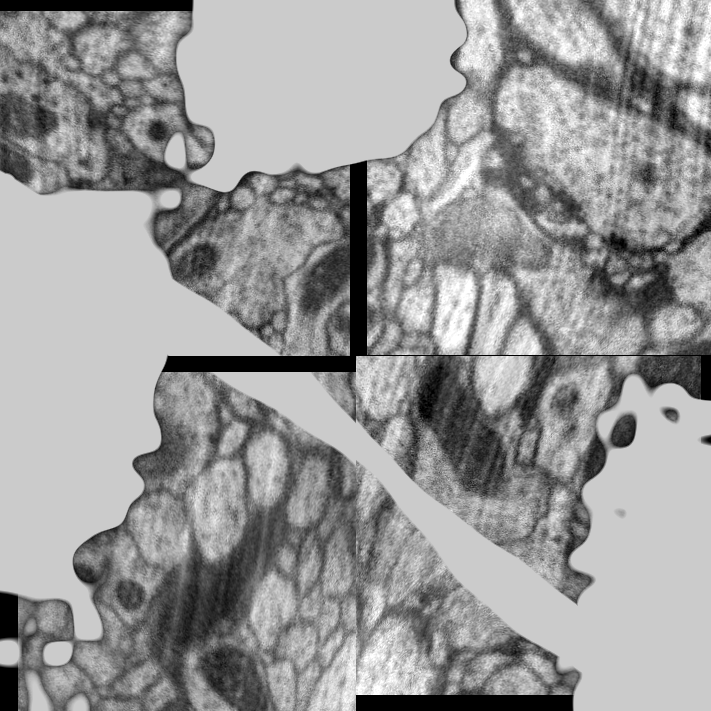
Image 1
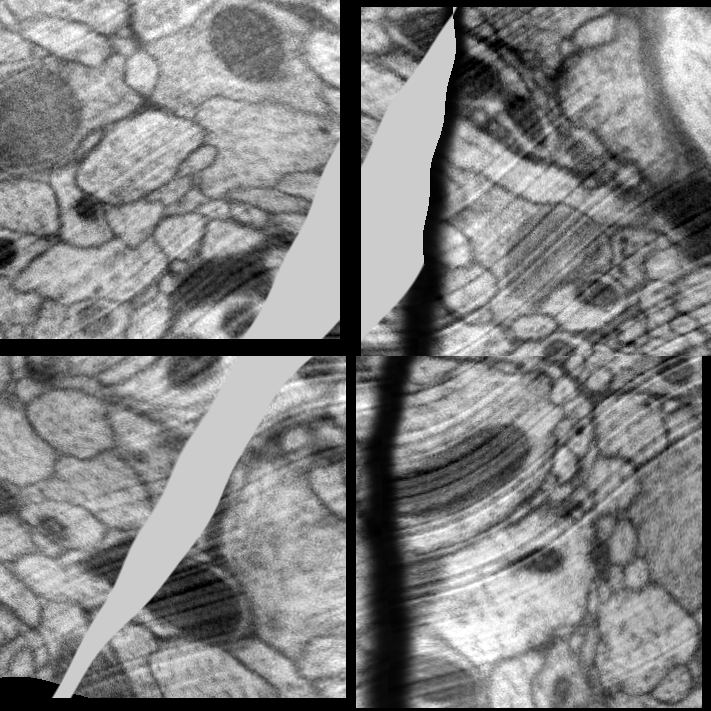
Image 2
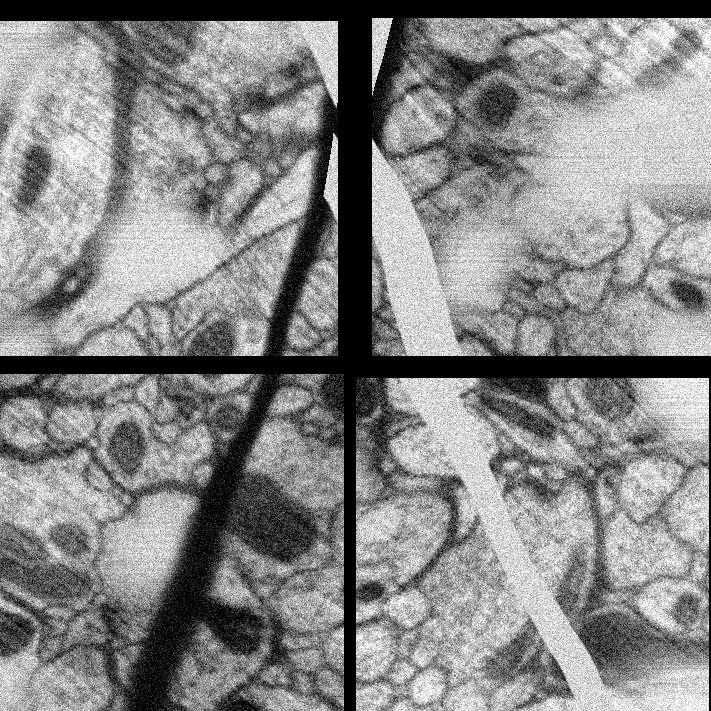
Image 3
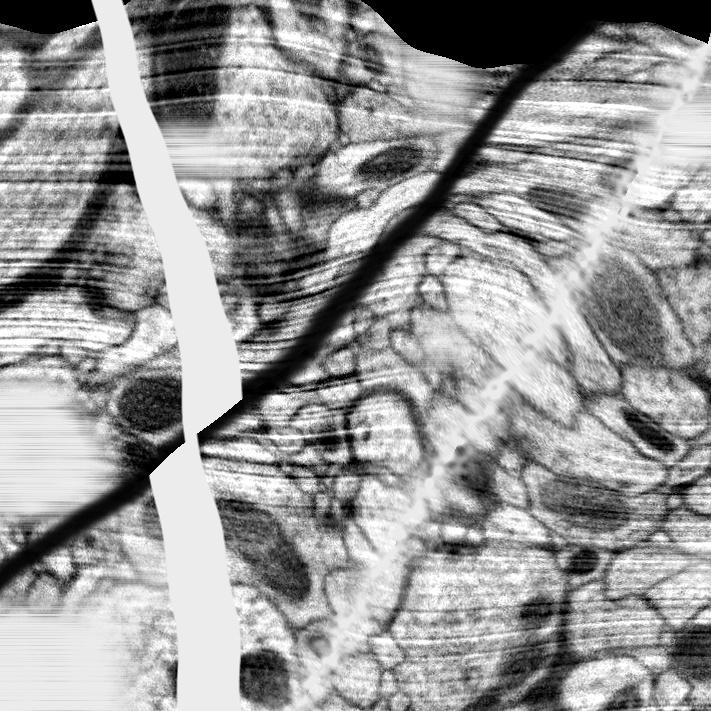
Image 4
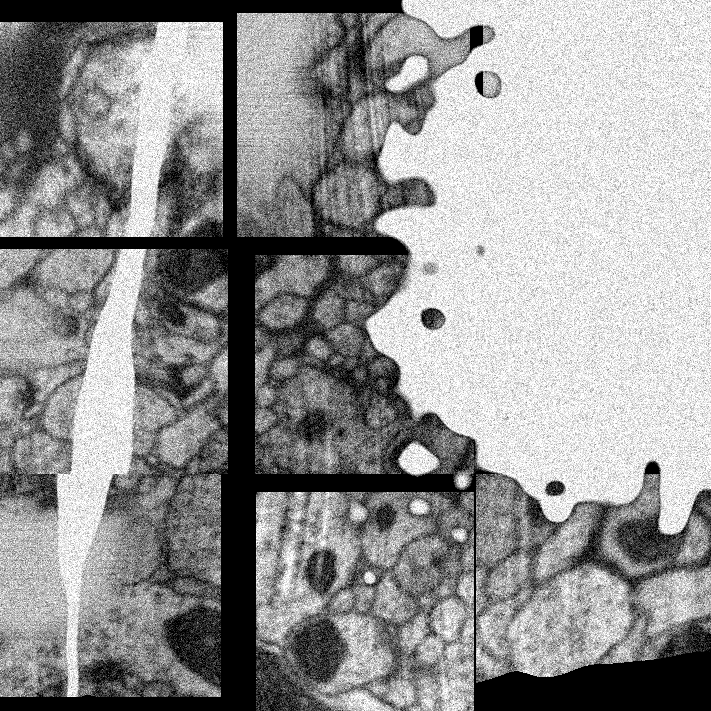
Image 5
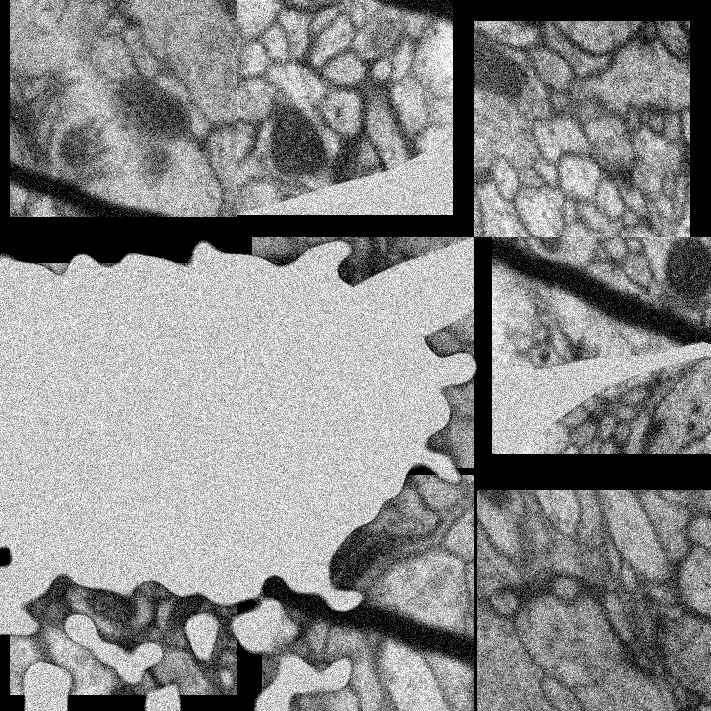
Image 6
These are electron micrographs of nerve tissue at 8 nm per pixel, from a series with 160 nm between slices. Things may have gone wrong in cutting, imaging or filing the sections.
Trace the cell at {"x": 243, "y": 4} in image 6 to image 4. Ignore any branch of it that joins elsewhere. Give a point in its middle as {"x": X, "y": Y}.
{"x": 373, "y": 369}

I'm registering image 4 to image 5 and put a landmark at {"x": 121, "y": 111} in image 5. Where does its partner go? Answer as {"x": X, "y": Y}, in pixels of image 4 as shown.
{"x": 140, "y": 277}

